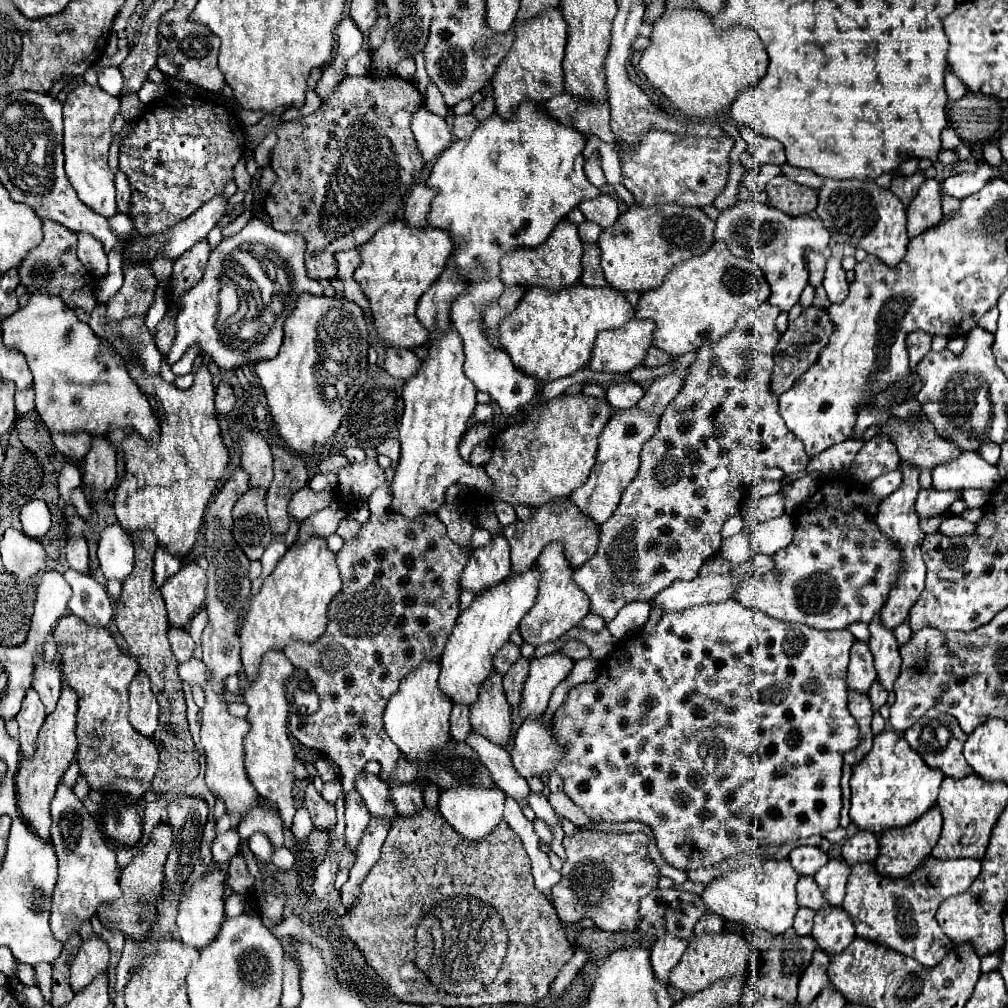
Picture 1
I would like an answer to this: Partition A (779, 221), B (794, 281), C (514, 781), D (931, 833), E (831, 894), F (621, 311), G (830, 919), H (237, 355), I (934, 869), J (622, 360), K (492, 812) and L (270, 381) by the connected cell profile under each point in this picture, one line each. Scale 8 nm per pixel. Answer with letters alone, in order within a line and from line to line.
A B
C
D
E
F
G
H
I
J
K
L

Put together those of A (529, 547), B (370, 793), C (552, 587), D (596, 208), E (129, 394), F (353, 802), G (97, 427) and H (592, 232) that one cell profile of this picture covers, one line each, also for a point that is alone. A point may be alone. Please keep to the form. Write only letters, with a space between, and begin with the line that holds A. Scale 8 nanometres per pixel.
A
B
C
D
E G
F
H

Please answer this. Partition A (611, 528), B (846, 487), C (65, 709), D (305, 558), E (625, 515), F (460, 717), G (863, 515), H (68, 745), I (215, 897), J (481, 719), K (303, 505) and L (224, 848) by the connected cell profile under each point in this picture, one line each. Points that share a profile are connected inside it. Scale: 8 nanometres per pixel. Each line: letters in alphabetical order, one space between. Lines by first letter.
A E
B G
C H
D
F
I
J
K
L

